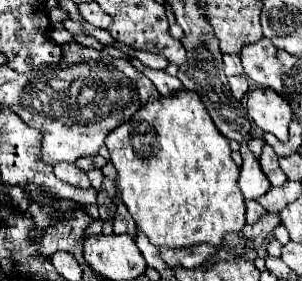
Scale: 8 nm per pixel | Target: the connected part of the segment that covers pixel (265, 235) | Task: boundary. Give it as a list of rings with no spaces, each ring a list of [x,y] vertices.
[[[265,213],[261,215],[253,225],[245,225],[243,227],[243,233],[245,237],[253,237],[255,239],[255,247],[259,247],[265,239],[269,239],[275,231],[275,227],[279,227],[281,221],[279,221],[279,215],[273,215],[273,213]]]

